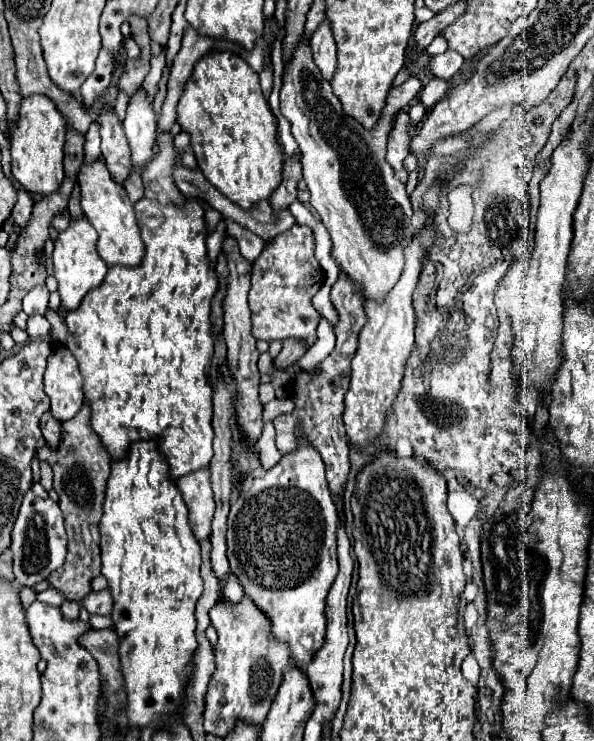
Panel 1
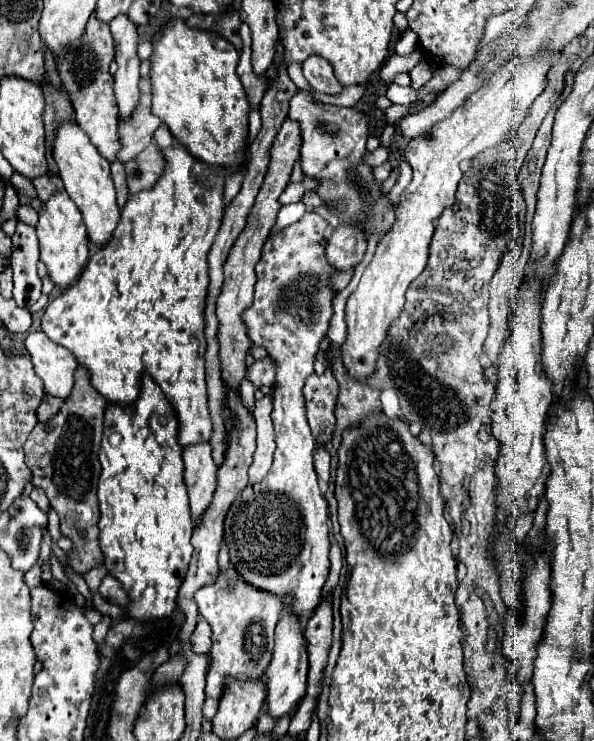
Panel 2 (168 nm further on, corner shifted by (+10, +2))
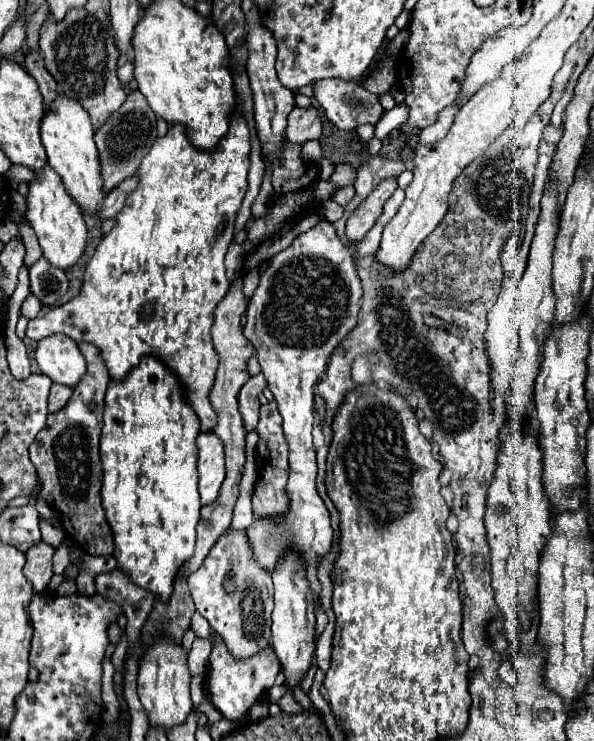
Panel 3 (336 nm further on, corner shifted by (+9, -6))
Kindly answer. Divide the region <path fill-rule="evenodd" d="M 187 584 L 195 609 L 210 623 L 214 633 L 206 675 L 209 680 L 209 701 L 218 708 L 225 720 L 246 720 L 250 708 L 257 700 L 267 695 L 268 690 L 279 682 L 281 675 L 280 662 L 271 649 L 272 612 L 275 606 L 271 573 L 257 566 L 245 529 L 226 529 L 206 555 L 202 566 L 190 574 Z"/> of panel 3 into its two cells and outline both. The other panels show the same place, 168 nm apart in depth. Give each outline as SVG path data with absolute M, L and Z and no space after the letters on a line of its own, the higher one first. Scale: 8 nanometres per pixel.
M226 529L210 553L187 580L195 609L218 635L233 658L252 658L271 648L272 612L275 606L271 573L257 566L246 531Z
M214 635L212 643L209 670L206 675L209 680L209 701L218 708L225 720L246 720L254 703L265 697L268 690L279 682L281 667L278 657L276 657L273 649L267 648L252 658L238 660L232 657L218 635Z

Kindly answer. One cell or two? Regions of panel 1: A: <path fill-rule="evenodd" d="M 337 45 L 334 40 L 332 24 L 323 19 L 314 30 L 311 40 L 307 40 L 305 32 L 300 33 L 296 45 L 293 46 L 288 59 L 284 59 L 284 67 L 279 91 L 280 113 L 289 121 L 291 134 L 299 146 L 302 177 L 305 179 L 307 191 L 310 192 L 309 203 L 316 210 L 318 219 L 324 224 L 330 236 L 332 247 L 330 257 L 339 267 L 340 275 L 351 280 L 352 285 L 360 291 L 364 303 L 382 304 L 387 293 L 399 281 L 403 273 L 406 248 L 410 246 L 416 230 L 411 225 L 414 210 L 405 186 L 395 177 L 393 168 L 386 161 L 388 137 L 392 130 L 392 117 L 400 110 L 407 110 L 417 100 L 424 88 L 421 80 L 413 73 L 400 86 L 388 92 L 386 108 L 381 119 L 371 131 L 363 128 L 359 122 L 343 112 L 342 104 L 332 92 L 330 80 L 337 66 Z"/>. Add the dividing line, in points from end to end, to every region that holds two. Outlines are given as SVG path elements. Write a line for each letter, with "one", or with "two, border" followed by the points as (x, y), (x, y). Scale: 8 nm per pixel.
A: two, border (310, 41), (314, 63), (319, 72), (329, 81)

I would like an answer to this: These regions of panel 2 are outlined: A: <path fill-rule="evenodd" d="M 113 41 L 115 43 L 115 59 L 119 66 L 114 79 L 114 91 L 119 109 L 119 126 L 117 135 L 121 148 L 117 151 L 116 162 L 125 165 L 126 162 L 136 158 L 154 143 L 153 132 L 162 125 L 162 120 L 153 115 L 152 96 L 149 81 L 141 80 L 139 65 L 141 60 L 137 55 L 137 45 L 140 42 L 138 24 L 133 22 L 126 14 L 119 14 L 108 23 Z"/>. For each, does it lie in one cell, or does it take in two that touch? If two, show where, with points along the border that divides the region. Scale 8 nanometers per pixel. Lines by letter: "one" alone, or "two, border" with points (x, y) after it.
A: two, border (141, 80), (137, 84), (139, 93), (137, 103), (128, 117), (120, 119)

